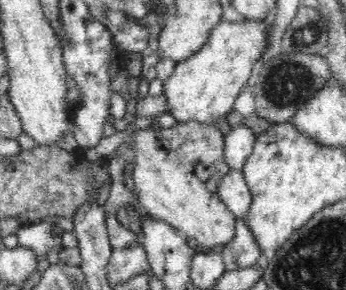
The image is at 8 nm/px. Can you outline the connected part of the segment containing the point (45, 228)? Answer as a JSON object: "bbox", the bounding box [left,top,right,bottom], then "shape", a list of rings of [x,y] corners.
{"bbox":[16,220,63,261],"shape":[[[47,220],[41,221],[41,223],[23,225],[16,231],[18,245],[33,249],[39,261],[45,261],[47,259],[47,253],[53,248],[63,249],[61,242],[62,235],[51,233],[51,229],[54,226],[54,223],[48,222]]]}

